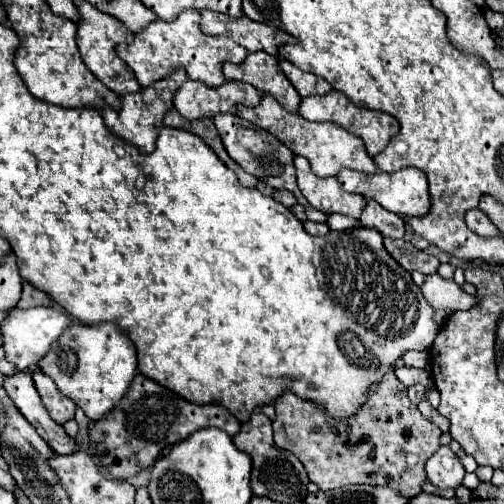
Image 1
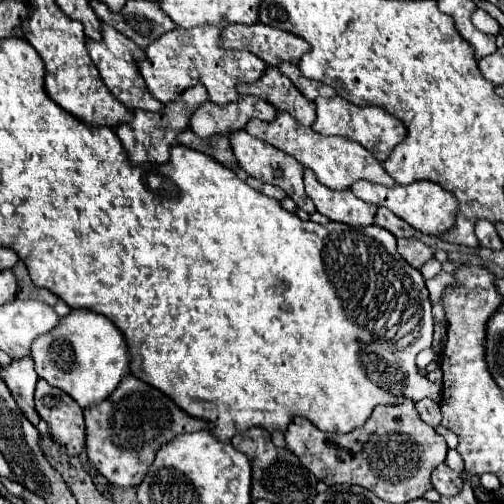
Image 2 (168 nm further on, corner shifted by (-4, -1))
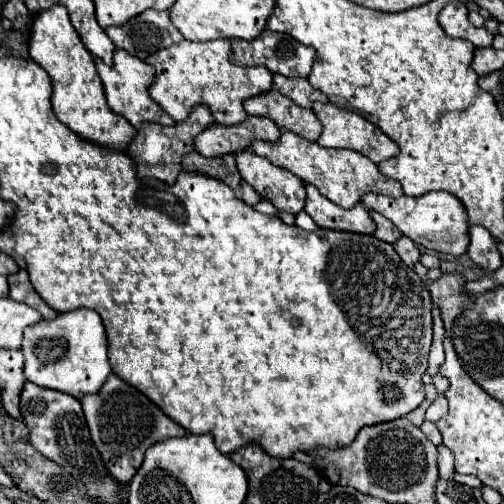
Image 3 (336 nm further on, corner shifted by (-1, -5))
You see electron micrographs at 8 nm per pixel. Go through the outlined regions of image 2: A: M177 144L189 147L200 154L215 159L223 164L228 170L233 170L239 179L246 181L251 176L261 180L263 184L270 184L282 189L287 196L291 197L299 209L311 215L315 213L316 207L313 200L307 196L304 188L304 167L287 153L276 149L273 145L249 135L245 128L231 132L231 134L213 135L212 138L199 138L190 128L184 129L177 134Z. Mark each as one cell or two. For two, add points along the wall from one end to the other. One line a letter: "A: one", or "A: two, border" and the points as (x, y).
A: two, border (228, 134), (227, 138), (235, 160), (250, 175)

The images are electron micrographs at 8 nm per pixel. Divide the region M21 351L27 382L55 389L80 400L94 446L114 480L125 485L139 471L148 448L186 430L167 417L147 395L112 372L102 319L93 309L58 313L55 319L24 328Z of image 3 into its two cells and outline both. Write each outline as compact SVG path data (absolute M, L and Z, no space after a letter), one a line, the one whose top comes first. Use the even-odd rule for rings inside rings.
M78 308L58 313L55 319L34 323L24 328L21 351L24 355L24 375L27 382L55 389L82 399L104 386L112 372L108 343L102 319L93 309Z
M115 373L109 375L100 391L84 395L80 403L101 460L114 480L125 486L139 471L148 448L164 439L181 437L187 433L179 423L167 417L160 407L152 403L147 395L120 379Z

